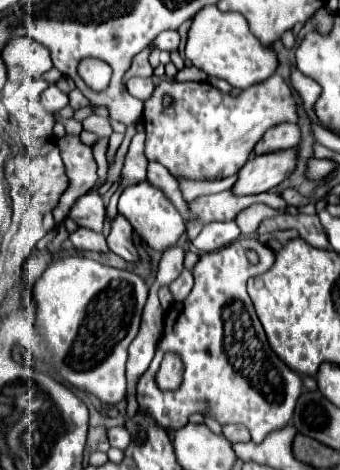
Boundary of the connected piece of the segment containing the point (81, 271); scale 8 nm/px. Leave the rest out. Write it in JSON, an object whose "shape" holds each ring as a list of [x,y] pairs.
{"shape":[[[87,257],[53,259],[35,283],[37,299],[37,329],[31,353],[35,359],[47,361],[65,381],[99,397],[105,405],[115,405],[125,399],[125,363],[127,347],[135,339],[141,323],[149,285],[131,271],[113,269]]]}

